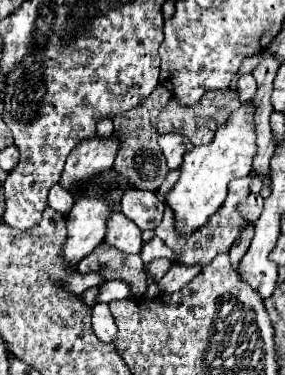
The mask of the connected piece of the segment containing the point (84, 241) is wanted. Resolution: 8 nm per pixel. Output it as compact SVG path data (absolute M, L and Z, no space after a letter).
M104 194L80 196L68 214L68 240L64 244L64 258L72 266L88 256L106 236L106 222L112 206Z

